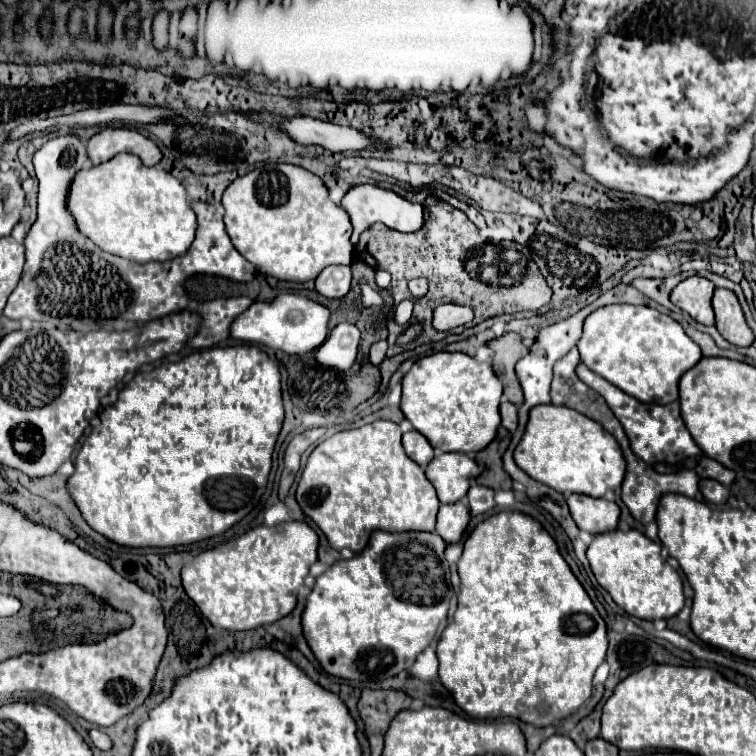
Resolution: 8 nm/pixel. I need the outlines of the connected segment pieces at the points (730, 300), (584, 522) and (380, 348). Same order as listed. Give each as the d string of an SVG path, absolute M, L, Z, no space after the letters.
M725 288L715 290L713 310L715 310L715 326L727 342L739 348L753 344L755 336L745 322L737 296L731 290L725 290Z
M571 494L567 498L573 520L581 530L591 534L603 534L617 528L621 510L615 502L605 498L591 498L585 494Z
M381 340L381 342L375 342L371 346L371 352L369 352L369 358L371 358L371 364L379 366L383 360L385 360L385 352L387 352L387 342Z

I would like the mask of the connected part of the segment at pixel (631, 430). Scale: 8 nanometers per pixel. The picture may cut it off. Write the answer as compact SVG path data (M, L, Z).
M585 364L577 366L577 376L591 388L595 388L605 402L609 404L611 412L617 416L617 420L621 422L621 426L625 428L629 442L631 442L631 450L641 458L647 460L649 466L655 466L663 460L667 460L669 452L673 456L685 456L685 458L693 458L701 454L701 448L695 444L695 440L691 438L689 430L685 428L685 422L681 418L679 412L679 402L671 402L671 404L643 404L635 398L631 398L629 394L625 394L623 390L619 390L617 386L609 384L605 378L599 378L595 372L591 372Z

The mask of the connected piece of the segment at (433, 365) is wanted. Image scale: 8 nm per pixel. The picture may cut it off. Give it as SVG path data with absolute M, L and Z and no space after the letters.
M435 352L417 360L411 370L403 376L403 398L401 410L405 418L413 424L417 432L427 436L431 446L441 452L479 452L483 450L497 434L501 424L499 404L503 396L503 384L493 372L491 364L477 362L475 358L463 352Z

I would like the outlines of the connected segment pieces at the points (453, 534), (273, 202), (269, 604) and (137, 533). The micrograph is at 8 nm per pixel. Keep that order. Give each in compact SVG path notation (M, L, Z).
M465 502L443 504L437 514L437 534L445 542L459 542L469 524L469 508Z
M265 164L235 178L223 194L225 226L235 248L261 274L307 282L315 280L329 264L351 266L351 220L341 206L329 200L329 190L319 176L295 164Z
M307 522L257 526L237 540L200 552L185 564L183 586L211 624L227 630L251 630L293 612L299 588L317 560L317 546L319 536Z
M235 344L235 346L215 346L207 350L195 350L179 362L169 362L153 368L151 372L137 374L121 392L115 404L107 406L101 414L101 424L97 432L87 436L87 444L81 446L75 458L75 474L69 478L69 492L75 498L83 518L87 524L103 534L105 538L121 544L121 546L179 546L199 542L217 534L223 534L233 524L237 524L243 516L247 516L261 500L269 470L271 456L281 432L283 424L283 394L281 394L281 372L279 364L267 356L267 352L259 350L255 344Z

